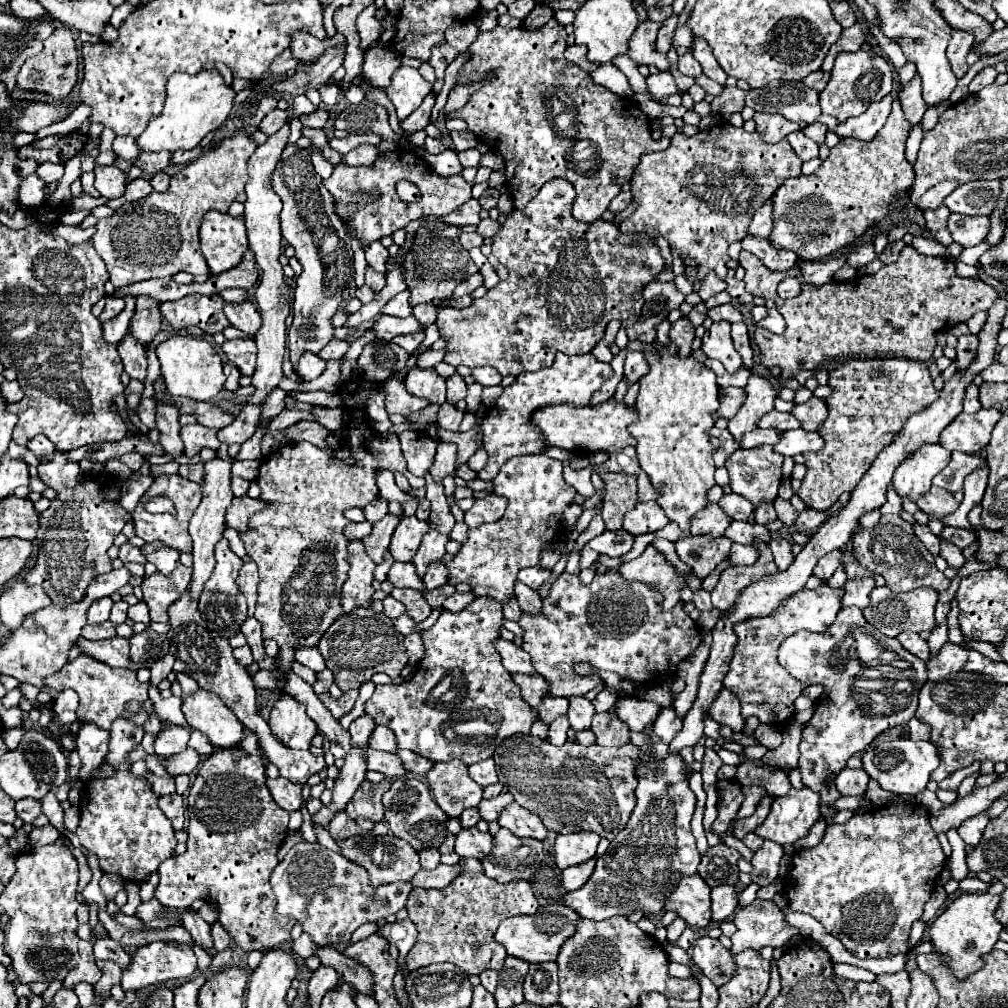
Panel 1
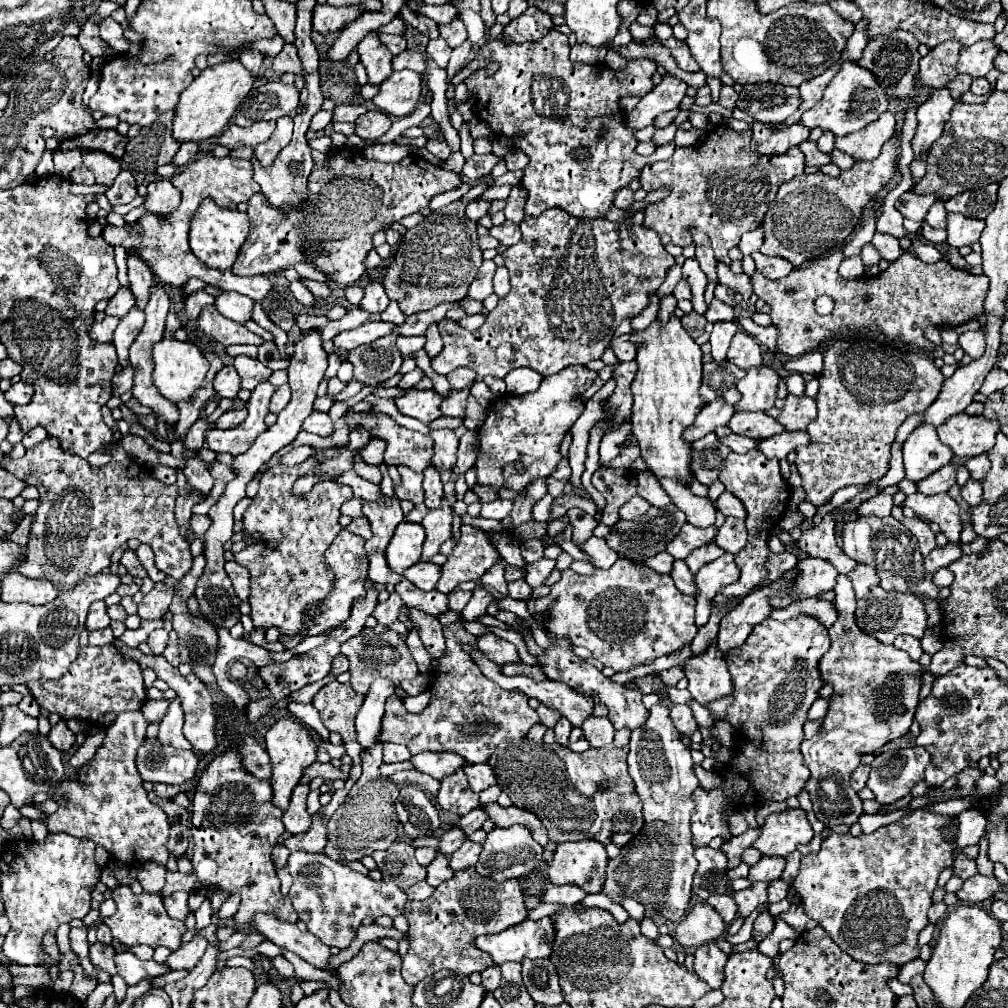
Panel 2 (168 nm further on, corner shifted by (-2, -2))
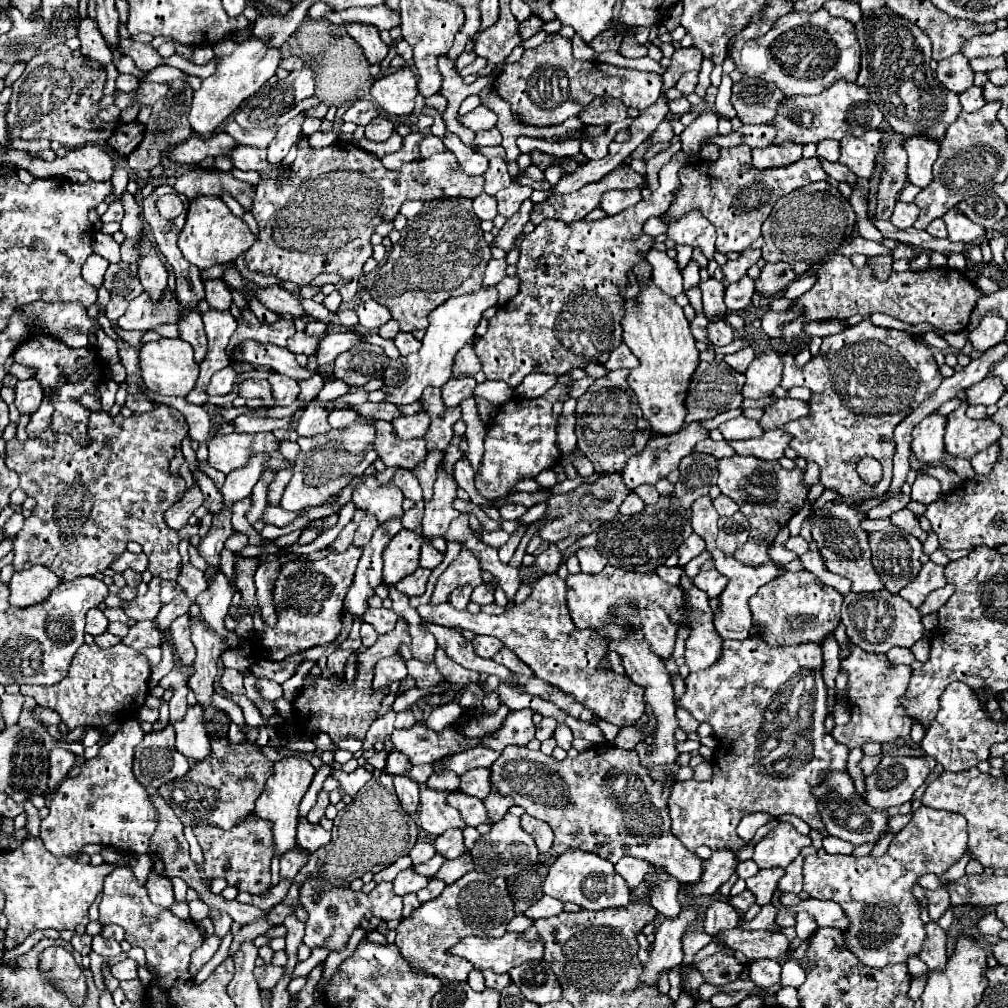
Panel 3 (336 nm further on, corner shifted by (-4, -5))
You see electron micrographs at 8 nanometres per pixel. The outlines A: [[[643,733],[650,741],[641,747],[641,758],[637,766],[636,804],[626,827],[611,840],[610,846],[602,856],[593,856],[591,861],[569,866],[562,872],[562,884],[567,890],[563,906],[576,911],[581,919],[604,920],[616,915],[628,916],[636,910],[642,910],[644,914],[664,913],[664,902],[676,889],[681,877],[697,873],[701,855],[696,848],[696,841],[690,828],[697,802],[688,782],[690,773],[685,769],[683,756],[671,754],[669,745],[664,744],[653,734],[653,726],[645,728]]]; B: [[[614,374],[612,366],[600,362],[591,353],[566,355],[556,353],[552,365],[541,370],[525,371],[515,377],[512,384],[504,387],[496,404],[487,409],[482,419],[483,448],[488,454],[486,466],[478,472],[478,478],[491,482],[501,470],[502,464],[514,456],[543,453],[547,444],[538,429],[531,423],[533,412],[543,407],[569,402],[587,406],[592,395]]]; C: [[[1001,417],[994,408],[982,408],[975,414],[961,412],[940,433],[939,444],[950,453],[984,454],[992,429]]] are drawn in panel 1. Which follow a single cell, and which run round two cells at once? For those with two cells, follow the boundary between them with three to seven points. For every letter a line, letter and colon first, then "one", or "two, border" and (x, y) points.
A: two, border (598, 857), (586, 881), (579, 887), (567, 891)
B: one
C: one

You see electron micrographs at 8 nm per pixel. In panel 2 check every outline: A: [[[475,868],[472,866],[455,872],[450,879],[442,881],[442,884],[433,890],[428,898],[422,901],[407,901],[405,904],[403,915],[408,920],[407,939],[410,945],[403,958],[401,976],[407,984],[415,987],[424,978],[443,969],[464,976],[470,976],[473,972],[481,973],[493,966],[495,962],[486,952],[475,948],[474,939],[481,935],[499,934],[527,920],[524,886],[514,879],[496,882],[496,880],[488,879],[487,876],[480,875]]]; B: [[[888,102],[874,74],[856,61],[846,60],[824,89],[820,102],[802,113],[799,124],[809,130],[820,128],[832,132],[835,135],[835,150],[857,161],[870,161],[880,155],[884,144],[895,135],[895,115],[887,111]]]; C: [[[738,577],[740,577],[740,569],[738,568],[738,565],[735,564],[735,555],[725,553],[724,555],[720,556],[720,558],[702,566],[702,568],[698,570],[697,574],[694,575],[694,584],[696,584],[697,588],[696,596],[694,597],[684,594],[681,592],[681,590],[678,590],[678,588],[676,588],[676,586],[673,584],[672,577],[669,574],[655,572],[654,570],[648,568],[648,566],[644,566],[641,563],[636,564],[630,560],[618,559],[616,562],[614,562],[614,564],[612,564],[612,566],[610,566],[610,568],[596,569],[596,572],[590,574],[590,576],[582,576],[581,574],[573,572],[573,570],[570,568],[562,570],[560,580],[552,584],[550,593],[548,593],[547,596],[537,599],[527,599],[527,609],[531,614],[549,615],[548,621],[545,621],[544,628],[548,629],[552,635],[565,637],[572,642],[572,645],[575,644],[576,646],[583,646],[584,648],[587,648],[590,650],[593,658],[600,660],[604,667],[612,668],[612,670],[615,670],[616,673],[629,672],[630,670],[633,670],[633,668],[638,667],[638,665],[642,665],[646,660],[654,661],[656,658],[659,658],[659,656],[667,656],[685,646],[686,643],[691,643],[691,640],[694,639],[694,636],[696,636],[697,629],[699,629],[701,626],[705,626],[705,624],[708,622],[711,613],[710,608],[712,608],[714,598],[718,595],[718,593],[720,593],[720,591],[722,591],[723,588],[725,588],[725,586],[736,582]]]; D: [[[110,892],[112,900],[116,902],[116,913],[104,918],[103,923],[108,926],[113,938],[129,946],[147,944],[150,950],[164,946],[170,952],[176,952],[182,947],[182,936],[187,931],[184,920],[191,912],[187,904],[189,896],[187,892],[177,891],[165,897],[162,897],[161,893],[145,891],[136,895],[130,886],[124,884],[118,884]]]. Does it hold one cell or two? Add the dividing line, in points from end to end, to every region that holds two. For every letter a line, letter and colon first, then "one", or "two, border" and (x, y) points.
A: one
B: two, border (886, 111), (862, 129), (845, 135), (835, 136)
C: two, border (695, 597), (693, 624), (697, 628)
D: two, border (163, 897), (165, 911), (171, 917), (183, 921)

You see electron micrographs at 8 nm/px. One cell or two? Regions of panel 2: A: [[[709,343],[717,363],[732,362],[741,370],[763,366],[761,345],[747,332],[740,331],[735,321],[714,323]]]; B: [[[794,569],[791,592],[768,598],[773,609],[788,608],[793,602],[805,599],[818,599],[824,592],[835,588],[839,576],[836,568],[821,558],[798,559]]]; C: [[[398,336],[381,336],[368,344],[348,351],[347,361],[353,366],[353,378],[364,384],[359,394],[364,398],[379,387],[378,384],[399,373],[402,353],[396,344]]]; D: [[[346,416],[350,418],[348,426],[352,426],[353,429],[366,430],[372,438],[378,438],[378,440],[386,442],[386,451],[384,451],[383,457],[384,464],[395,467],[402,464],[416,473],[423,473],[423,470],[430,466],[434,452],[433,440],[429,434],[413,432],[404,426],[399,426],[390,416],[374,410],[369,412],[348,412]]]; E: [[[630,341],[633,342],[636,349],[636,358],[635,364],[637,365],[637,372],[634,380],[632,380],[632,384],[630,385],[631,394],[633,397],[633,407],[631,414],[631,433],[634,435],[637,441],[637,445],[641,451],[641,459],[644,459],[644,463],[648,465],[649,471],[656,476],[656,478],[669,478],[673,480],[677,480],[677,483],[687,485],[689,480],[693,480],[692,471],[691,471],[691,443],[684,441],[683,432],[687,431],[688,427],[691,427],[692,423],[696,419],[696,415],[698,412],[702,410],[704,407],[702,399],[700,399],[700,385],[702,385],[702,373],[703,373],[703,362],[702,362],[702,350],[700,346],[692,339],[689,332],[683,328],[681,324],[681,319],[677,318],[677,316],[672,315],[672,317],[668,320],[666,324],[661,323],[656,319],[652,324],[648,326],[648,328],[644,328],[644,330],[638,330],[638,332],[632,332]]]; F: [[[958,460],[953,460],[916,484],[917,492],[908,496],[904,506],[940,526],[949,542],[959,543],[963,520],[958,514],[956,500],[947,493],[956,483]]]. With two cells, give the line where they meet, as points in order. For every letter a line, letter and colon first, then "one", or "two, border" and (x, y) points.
A: two, border (739, 331), (732, 337), (727, 348), (727, 359)
B: one
C: one
D: one
E: one
F: two, border (917, 492), (925, 495), (940, 492), (946, 493)

